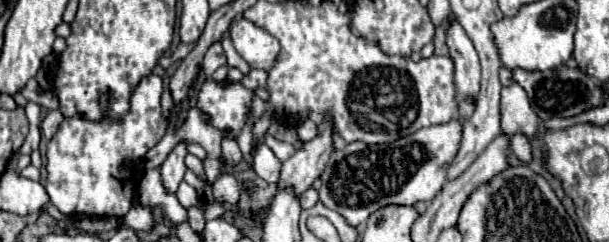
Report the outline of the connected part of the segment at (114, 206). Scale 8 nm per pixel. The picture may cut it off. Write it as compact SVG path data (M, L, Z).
M148 75L144 77L130 97L130 109L122 119L114 119L110 115L112 93L100 95L102 119L90 121L86 117L66 117L56 131L56 135L48 141L46 151L46 193L50 201L60 209L64 217L118 217L122 219L134 203L138 181L142 179L142 167L136 167L142 157L166 135L166 117L162 115L162 77Z

